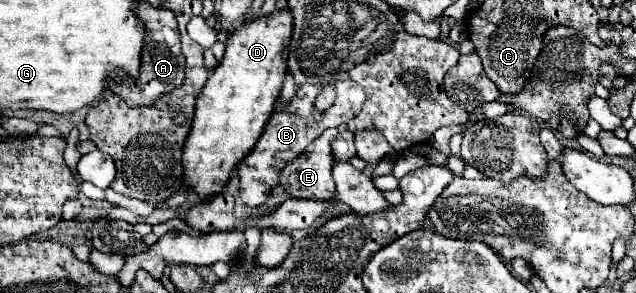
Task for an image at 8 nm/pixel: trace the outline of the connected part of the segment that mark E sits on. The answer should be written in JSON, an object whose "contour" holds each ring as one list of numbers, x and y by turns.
{"contour":[[326,130,318,136,294,162,280,172,280,186,292,198,330,200,334,198,334,180,330,180,330,168,334,164,330,142,338,130]]}

